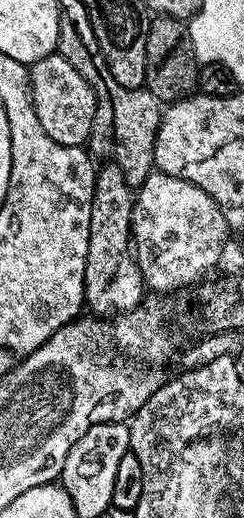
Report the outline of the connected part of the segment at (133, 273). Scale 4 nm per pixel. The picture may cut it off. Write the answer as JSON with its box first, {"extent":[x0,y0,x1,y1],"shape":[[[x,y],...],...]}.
{"extent":[85,163,145,315],"shape":[[[107,163],[104,166],[95,174],[95,194],[89,219],[89,255],[85,263],[85,305],[95,315],[136,309],[144,302],[145,293],[132,244],[133,189],[127,185],[127,177],[118,165]]]}

